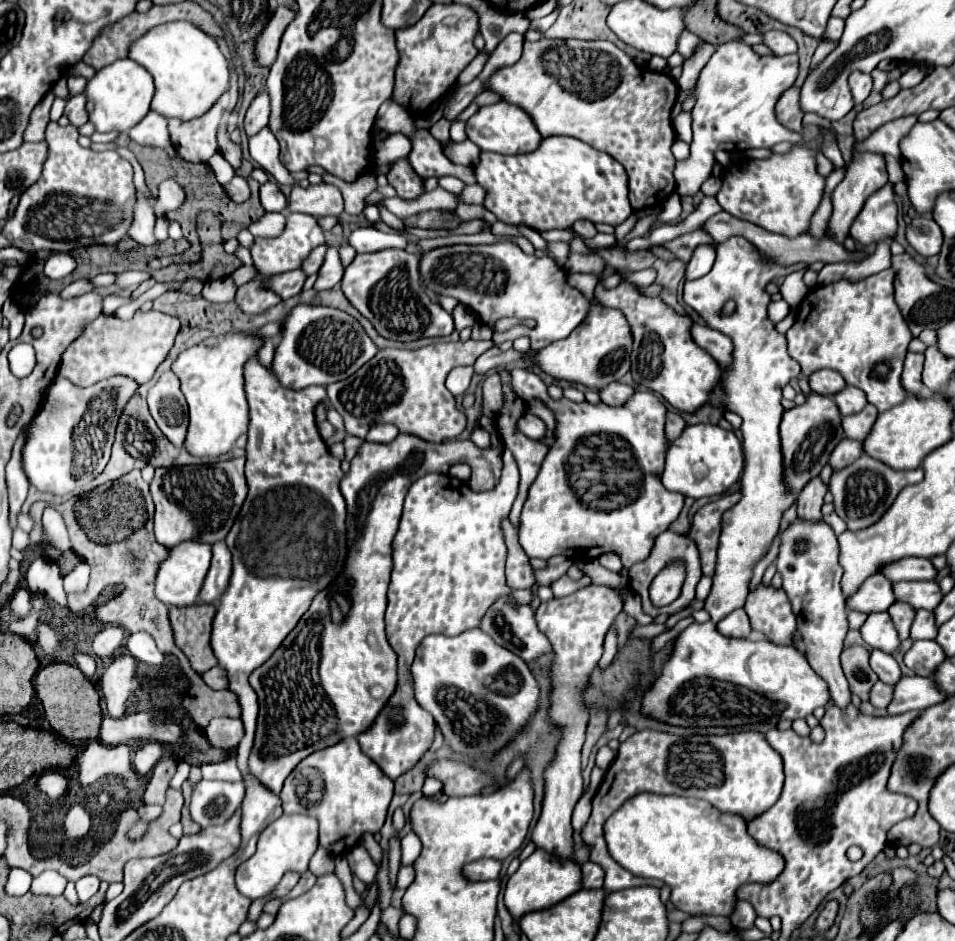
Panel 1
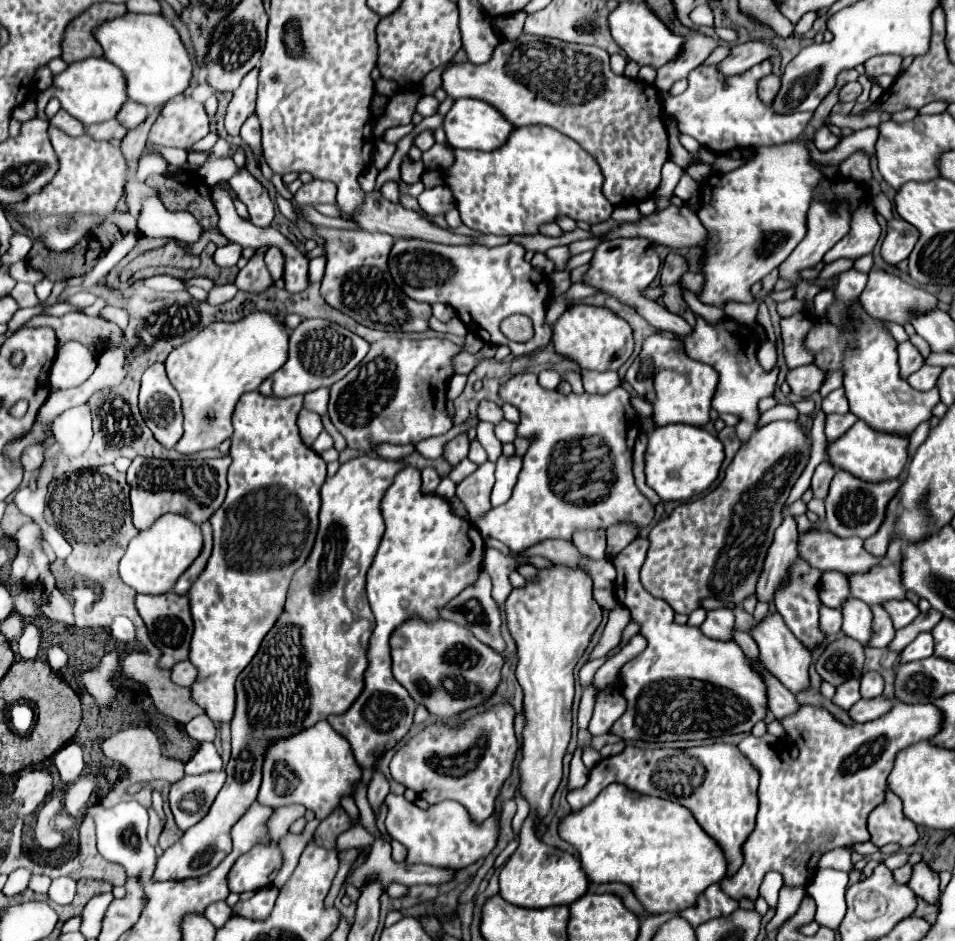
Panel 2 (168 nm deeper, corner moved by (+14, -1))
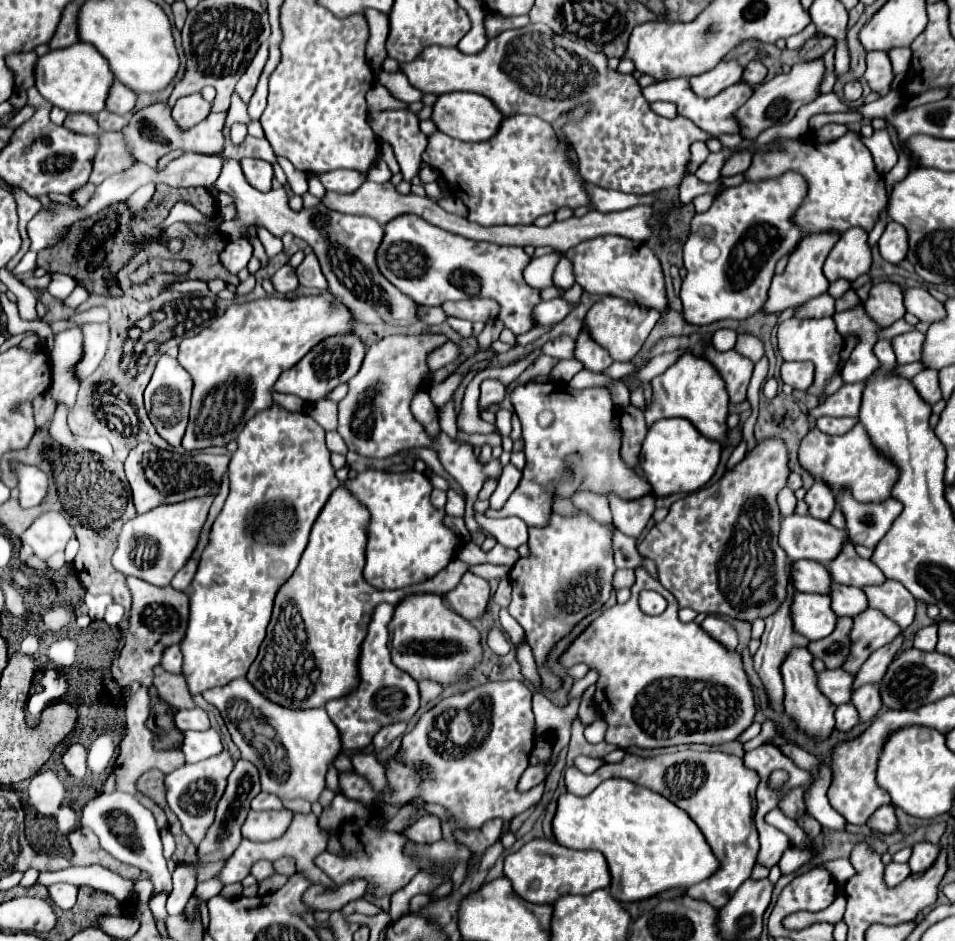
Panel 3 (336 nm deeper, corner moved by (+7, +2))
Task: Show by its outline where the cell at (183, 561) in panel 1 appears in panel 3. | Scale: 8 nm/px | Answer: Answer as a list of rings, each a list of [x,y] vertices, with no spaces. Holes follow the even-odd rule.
[[[201,496],[195,500],[163,504],[127,520],[117,536],[117,548],[111,556],[111,564],[125,576],[141,578],[153,586],[167,586],[175,572],[193,554],[211,502],[213,496]]]

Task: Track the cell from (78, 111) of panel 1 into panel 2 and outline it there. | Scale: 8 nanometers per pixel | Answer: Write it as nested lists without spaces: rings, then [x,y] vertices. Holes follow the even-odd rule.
[[[60,109],[60,111],[50,119],[50,123],[54,123],[58,129],[62,129],[64,133],[68,133],[68,135],[72,135],[72,137],[84,135],[84,125],[82,125],[78,119],[74,119],[72,115],[68,115],[64,109]]]

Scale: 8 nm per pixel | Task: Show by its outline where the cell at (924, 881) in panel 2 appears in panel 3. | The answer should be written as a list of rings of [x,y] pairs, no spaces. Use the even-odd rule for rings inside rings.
[[[917,842],[911,850],[913,852],[911,852],[911,858],[907,864],[913,874],[919,874],[919,872],[925,872],[927,868],[931,868],[931,864],[935,862],[935,858],[939,854],[939,846],[931,844],[931,842]]]

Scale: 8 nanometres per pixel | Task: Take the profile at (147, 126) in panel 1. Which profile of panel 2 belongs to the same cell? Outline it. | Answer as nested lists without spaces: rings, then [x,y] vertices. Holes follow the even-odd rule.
[[[126,101],[124,107],[120,109],[120,113],[116,115],[116,119],[120,125],[124,125],[128,131],[132,131],[140,123],[144,123],[144,119],[148,119],[148,107],[134,103],[134,101]]]

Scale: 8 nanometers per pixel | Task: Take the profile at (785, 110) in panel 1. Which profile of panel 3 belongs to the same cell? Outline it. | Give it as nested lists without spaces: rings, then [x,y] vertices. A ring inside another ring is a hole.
[[[751,60],[747,66],[745,66],[745,72],[743,72],[743,80],[751,86],[759,86],[763,82],[767,74],[767,68],[759,62],[759,60]]]

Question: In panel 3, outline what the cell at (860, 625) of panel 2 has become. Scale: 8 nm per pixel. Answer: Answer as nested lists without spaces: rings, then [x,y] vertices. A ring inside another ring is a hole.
[[[831,584],[831,608],[837,616],[857,616],[867,608],[867,598],[861,588],[847,588],[845,584]]]

